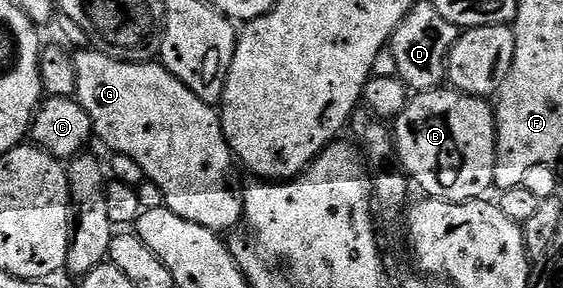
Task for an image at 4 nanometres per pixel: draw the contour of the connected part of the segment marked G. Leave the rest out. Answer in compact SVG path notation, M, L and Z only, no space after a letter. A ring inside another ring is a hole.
M88 48L88 50L83 50L80 54L76 53L74 55L75 67L77 68L77 88L75 89L75 98L80 102L80 104L85 108L85 112L89 112L91 117L91 129L93 131L94 137L96 139L100 138L105 145L108 146L108 151L124 154L125 156L133 156L133 160L137 160L137 164L141 164L141 172L143 173L144 179L148 182L152 182L157 185L161 190L161 194L164 196L163 205L167 207L168 210L177 212L177 216L181 216L181 220L189 220L193 224L201 224L201 228L209 228L210 230L216 232L224 232L223 230L231 230L236 225L237 227L242 223L243 220L243 196L240 187L237 185L235 187L235 166L237 167L237 159L234 154L231 153L229 144L225 140L225 132L223 131L223 119L221 117L220 111L216 109L212 103L201 100L192 92L189 88L185 88L185 84L181 84L181 80L177 80L175 77L168 72L168 70L161 64L156 64L154 61L149 62L120 62L118 58L111 58L107 54L103 53L101 50L96 50L94 48Z

